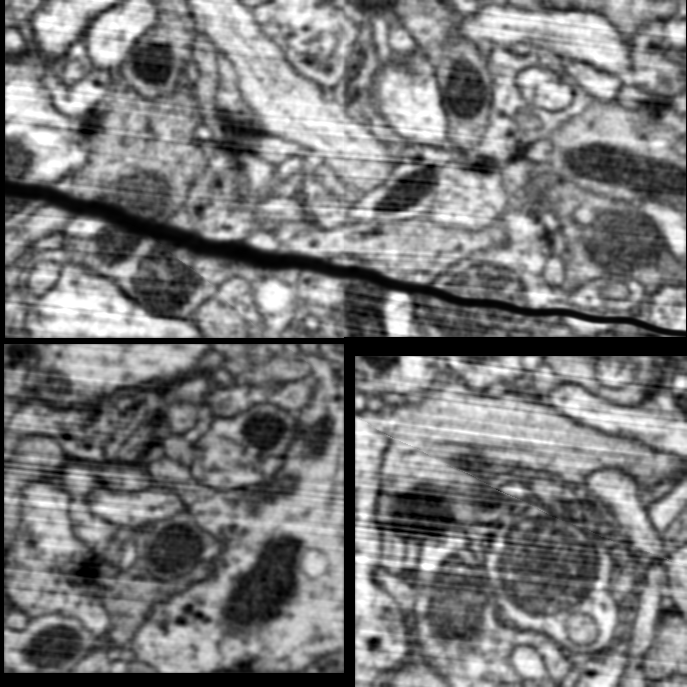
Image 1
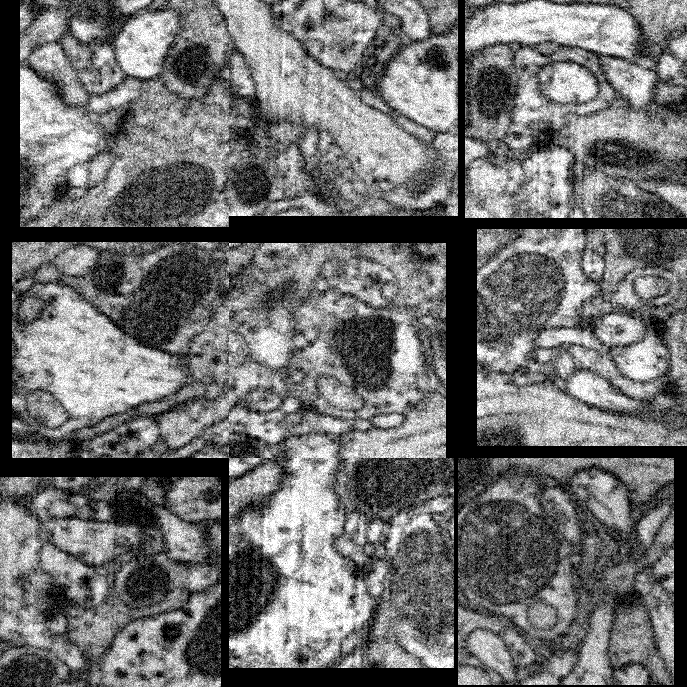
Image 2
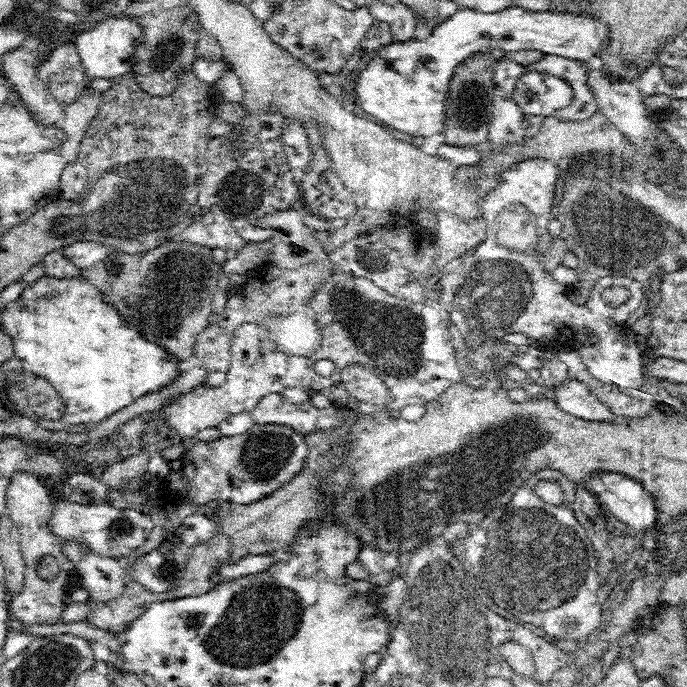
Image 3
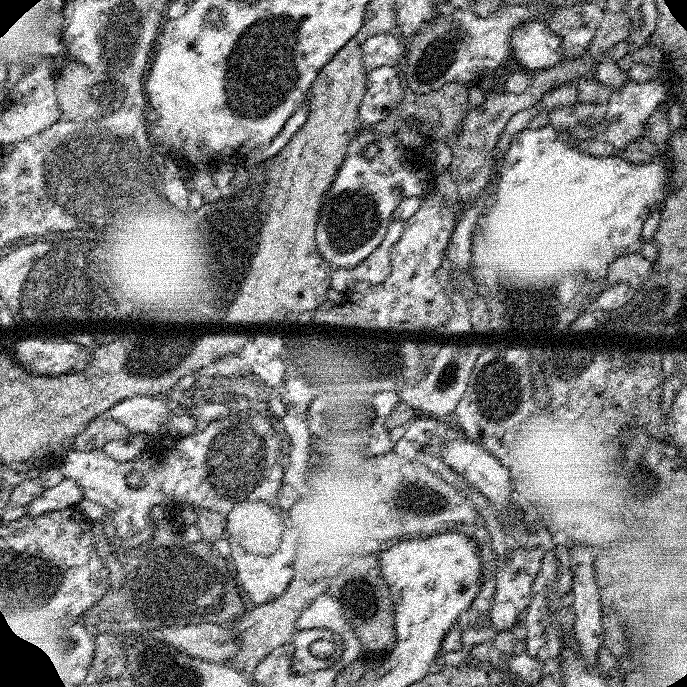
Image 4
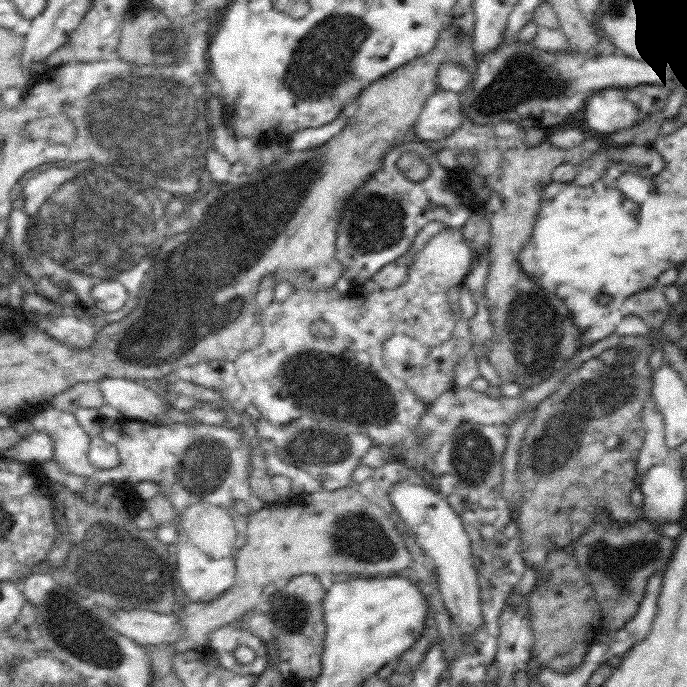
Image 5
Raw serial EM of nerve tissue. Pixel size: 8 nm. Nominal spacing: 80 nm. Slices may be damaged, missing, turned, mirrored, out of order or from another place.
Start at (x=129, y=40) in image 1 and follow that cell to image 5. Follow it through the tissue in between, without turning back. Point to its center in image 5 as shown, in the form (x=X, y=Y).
(x=663, y=491)

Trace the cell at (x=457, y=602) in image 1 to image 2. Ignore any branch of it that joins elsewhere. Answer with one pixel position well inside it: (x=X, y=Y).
(x=429, y=605)

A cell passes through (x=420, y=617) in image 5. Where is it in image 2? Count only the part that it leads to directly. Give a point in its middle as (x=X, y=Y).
(x=422, y=81)

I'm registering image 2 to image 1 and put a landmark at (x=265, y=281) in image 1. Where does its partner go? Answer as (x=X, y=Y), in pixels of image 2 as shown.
(x=259, y=333)

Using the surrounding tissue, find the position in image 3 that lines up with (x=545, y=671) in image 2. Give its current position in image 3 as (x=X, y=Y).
(x=572, y=678)

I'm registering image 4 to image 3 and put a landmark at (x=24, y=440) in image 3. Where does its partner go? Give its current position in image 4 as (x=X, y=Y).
(x=563, y=88)

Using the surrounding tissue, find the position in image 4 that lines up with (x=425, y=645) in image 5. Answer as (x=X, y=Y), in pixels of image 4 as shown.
(x=495, y=589)

